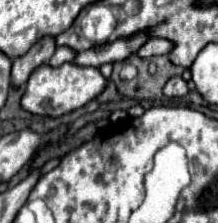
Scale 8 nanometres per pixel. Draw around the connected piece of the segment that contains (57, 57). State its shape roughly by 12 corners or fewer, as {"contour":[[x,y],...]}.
{"contour":[[56,48],[50,66],[60,66],[76,56],[72,48]]}

